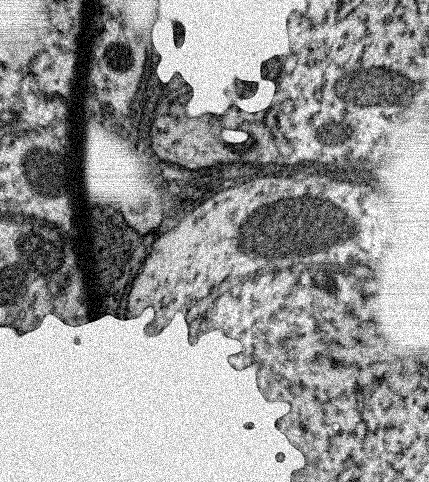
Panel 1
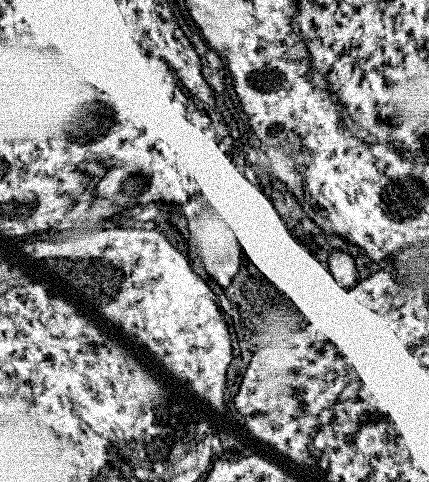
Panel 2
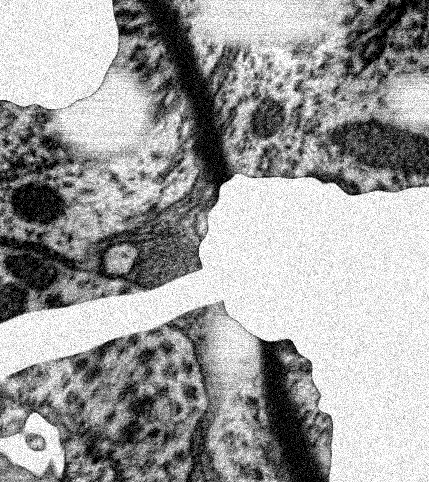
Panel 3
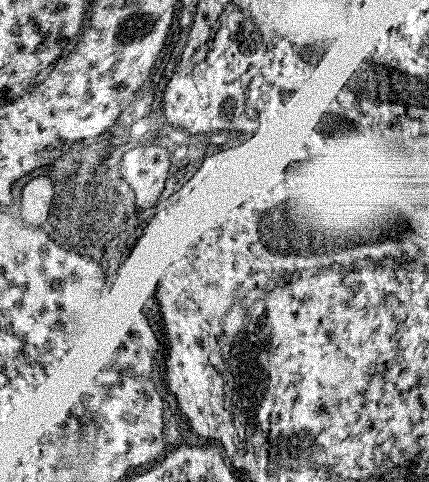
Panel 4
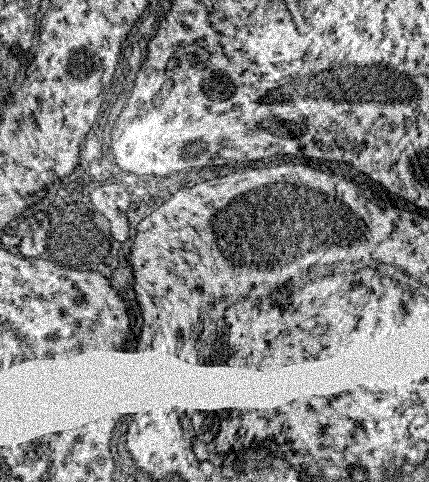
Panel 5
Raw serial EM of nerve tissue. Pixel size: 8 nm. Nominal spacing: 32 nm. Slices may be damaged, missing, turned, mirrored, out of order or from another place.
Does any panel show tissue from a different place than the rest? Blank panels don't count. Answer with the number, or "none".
none

